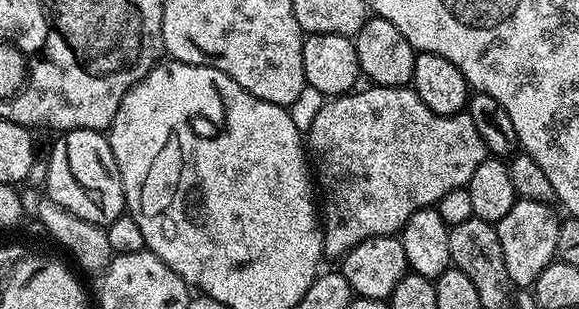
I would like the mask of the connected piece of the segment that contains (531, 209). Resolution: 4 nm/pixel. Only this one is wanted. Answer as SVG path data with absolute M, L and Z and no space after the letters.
M515 200L512 211L504 215L497 223L501 250L504 262L510 276L511 286L530 287L556 257L556 235L560 217L550 210L551 206L545 201Z

